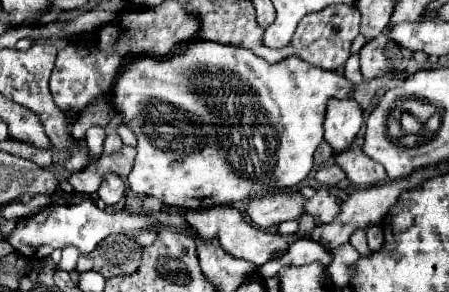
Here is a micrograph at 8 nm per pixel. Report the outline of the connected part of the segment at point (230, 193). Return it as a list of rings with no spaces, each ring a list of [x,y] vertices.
[[[191,40],[185,44],[179,44],[177,50],[167,58],[155,58],[155,56],[139,56],[129,58],[119,72],[119,78],[115,80],[111,102],[117,110],[117,114],[123,118],[123,122],[135,132],[137,136],[137,156],[131,174],[127,176],[129,188],[137,194],[149,194],[159,198],[167,206],[181,206],[181,208],[209,208],[219,204],[235,204],[251,196],[261,196],[273,188],[293,188],[299,184],[313,168],[313,152],[323,142],[323,118],[325,118],[325,104],[329,98],[349,98],[353,90],[353,84],[337,72],[323,70],[319,66],[311,66],[309,62],[301,58],[285,58],[277,64],[269,64],[267,60],[255,56],[251,50],[241,46],[225,46],[221,42],[209,42],[209,40]]]

